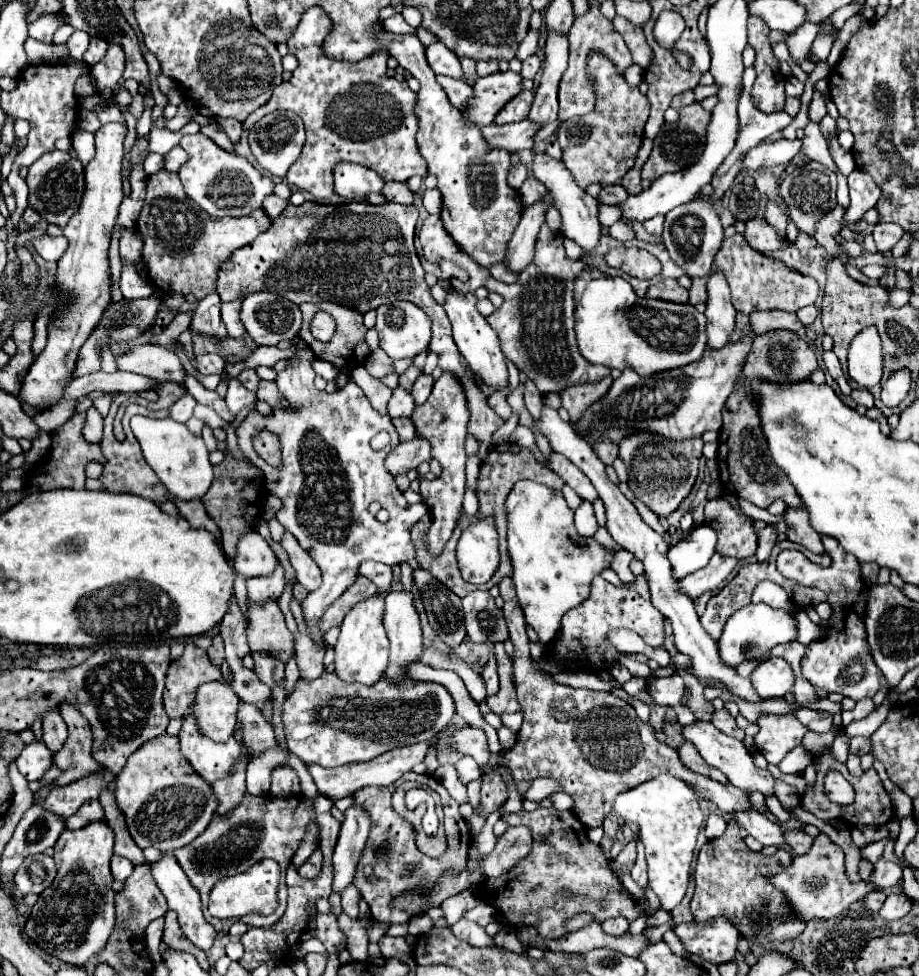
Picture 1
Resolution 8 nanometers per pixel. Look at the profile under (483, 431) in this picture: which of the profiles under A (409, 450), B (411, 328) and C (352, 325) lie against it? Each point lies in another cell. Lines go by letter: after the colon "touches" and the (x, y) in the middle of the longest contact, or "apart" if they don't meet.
A: apart
B: touches (419, 308)
C: touches (334, 303)

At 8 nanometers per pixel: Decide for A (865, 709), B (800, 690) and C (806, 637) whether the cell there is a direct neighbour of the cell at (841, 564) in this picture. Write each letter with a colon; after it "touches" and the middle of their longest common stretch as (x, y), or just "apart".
A: touches (863, 698)
B: touches (808, 681)
C: touches (820, 638)

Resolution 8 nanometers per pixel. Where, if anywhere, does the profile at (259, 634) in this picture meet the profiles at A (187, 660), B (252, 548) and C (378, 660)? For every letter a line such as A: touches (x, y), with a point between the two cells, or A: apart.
A: apart
B: apart
C: apart

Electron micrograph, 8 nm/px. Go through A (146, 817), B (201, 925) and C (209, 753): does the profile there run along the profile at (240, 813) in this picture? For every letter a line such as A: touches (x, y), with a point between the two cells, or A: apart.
A: touches (195, 837)
B: touches (196, 891)
C: apart

